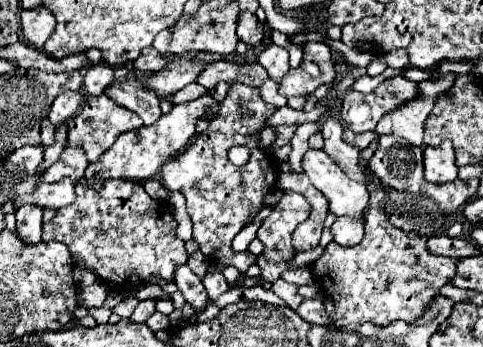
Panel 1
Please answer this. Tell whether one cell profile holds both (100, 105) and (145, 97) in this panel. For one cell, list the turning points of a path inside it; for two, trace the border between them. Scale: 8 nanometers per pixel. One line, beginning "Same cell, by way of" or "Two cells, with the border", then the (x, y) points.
Two cells, with the border (104, 93), (114, 103), (134, 112), (134, 115), (140, 116), (144, 125)

